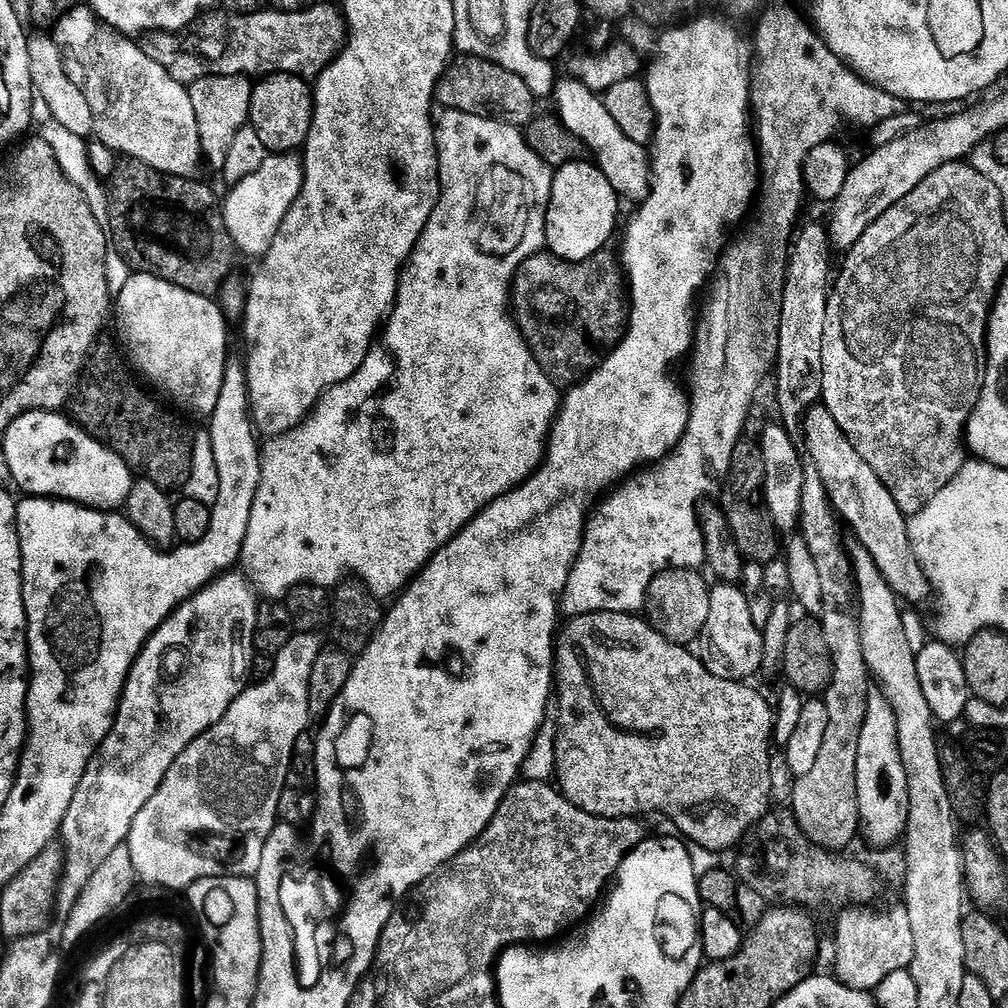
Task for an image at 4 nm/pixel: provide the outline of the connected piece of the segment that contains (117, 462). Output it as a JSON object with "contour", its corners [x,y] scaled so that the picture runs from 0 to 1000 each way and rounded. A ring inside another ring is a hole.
{"contour":[[[27,409],[17,415],[2,434],[4,456],[8,459],[8,468],[18,483],[32,494],[55,494],[72,500],[81,500],[84,504],[96,506],[119,506],[129,494],[133,479],[133,469],[127,459],[116,448],[109,446],[99,437],[94,437],[88,429],[72,419],[66,412],[55,409]]]}

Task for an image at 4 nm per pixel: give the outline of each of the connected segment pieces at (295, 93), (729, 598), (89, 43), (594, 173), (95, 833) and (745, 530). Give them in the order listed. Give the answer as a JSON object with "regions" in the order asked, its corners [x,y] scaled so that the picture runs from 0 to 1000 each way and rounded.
{"regions":[[[[283,71],[261,76],[251,86],[246,118],[267,153],[294,153],[301,148],[310,124],[311,90],[311,84],[303,76]]],[[[710,577],[705,580],[704,613],[694,626],[692,650],[704,669],[717,675],[741,676],[755,666],[757,661],[757,629],[744,609],[744,591],[733,578]]],[[[80,6],[71,9],[56,24],[54,39],[61,48],[64,62],[65,73],[69,73],[73,85],[81,89],[85,102],[93,112],[95,122],[94,138],[103,143],[112,153],[119,151],[128,155],[131,161],[138,161],[144,167],[152,167],[165,175],[189,176],[198,161],[198,134],[196,117],[192,113],[192,101],[188,101],[187,87],[173,81],[153,58],[149,58],[142,47],[139,48],[129,38],[122,38],[114,31],[100,26],[90,7]]],[[[582,158],[566,159],[551,168],[548,191],[542,212],[540,240],[543,249],[567,262],[600,249],[611,230],[617,195],[605,185],[604,178],[590,162]]],[[[227,565],[215,571],[210,578],[183,596],[147,634],[135,652],[131,667],[123,679],[113,720],[85,760],[85,768],[81,768],[81,776],[77,776],[73,796],[69,796],[69,804],[65,804],[65,812],[60,820],[58,833],[62,838],[63,861],[58,880],[58,897],[63,903],[70,902],[75,896],[85,875],[93,871],[93,863],[97,863],[97,859],[109,851],[112,843],[125,836],[133,819],[133,812],[137,812],[137,804],[141,804],[141,800],[153,792],[157,780],[161,780],[161,772],[165,772],[169,760],[173,760],[181,744],[204,728],[204,724],[211,722],[242,688],[252,652],[256,594],[247,572],[241,566],[234,566]]],[[[736,435],[728,444],[725,462],[716,482],[719,512],[717,515],[723,523],[723,531],[728,542],[733,545],[735,552],[755,561],[773,555],[776,546],[776,540],[772,538],[774,530],[758,501],[759,476],[758,452],[753,439],[749,436]]]]}

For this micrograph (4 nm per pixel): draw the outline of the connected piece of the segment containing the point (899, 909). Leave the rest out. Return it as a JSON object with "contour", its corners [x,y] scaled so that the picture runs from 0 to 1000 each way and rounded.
{"contour":[[[889,899],[883,905],[841,905],[845,903],[839,903],[833,914],[829,917],[829,961],[827,961],[828,967],[832,972],[837,975],[840,980],[846,980],[852,984],[864,985],[876,972],[883,970],[883,966],[891,966],[892,964],[904,961],[905,951],[907,950],[907,927],[903,923],[903,911],[899,907],[899,903],[895,899]]]}

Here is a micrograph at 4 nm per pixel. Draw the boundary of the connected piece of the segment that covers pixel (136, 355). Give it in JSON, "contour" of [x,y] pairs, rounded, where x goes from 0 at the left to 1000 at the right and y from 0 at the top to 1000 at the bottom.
{"contour":[[[144,270],[128,273],[125,284],[121,284],[113,298],[113,317],[119,320],[119,333],[127,344],[126,356],[129,361],[131,356],[130,364],[153,384],[160,385],[177,404],[202,415],[208,415],[216,403],[216,391],[220,391],[222,368],[228,352],[226,321],[214,300],[211,295],[188,292],[188,288],[181,288],[181,284],[173,284]]]}

